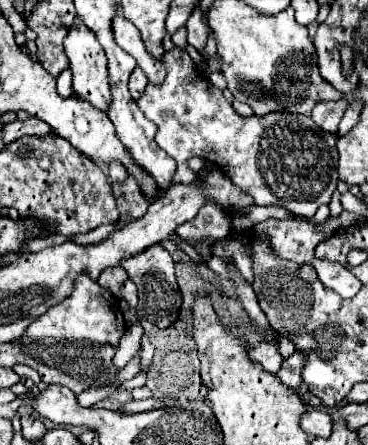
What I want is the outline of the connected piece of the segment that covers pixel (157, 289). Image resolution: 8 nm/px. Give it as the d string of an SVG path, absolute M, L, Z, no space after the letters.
M152 246L128 260L122 262L122 268L128 272L130 280L138 286L138 316L146 318L148 322L156 324L158 328L170 328L180 314L182 308L182 294L174 276L174 262L172 256L160 246Z

